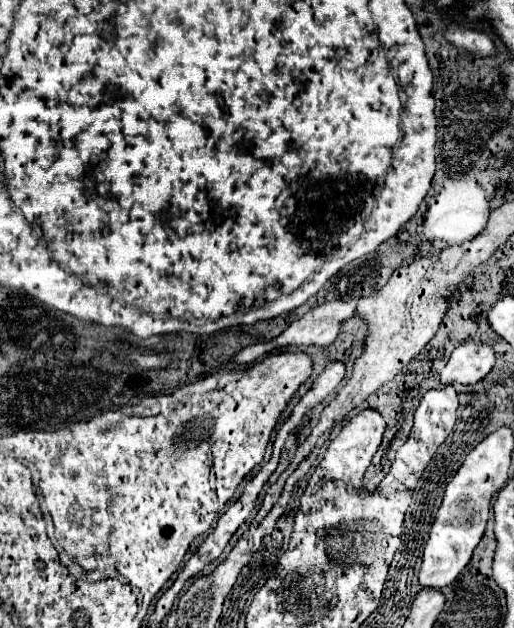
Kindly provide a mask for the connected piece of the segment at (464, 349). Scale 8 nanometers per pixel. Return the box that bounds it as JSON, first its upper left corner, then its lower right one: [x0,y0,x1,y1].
[441,343,495,385]

